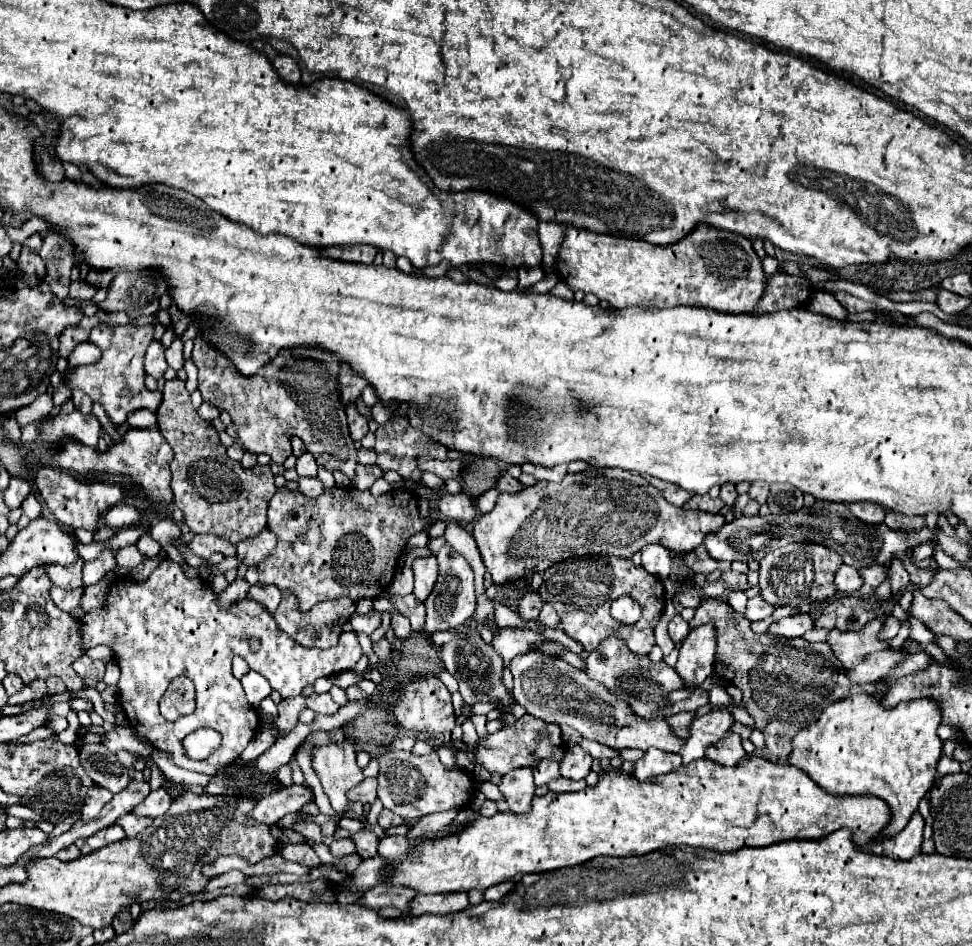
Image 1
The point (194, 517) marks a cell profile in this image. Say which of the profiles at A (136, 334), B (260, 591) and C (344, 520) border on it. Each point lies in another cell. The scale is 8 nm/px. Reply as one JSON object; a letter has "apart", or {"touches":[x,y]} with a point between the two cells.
{"A":{"touches":[159,403]},"B":"apart","C":{"touches":[267,507]}}

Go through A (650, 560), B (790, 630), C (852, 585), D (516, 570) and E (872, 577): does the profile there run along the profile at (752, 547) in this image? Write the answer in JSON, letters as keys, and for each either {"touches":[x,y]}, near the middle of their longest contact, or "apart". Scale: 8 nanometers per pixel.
{"A":"apart","B":"apart","C":{"touches":[851,566]},"D":{"touches":[712,534]},"E":{"touches":[870,565]}}

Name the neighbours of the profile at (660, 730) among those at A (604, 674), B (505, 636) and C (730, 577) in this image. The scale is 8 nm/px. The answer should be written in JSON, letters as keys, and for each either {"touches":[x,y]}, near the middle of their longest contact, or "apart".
{"A":{"touches":[620,698]},"B":{"touches":[518,655]},"C":"apart"}

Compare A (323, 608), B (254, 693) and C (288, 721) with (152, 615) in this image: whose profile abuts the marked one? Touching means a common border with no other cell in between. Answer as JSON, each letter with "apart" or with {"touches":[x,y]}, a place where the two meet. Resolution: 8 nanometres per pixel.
{"A":{"touches":[301,643]},"B":{"touches":[246,696]},"C":{"touches":[291,697]}}

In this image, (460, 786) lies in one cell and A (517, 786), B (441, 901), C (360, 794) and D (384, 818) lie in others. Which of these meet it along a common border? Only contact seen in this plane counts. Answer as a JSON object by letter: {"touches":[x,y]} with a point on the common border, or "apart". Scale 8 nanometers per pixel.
{"A":"apart","B":"apart","C":{"touches":[376,788]},"D":{"touches":[395,813]}}

